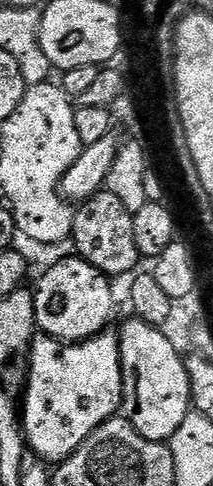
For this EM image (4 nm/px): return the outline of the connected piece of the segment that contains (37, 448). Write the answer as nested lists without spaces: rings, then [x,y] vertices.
[[[107,330],[79,344],[64,344],[50,336],[35,335],[30,345],[30,371],[26,374],[24,395],[20,401],[22,429],[26,446],[42,461],[57,466],[66,460],[104,422],[119,415],[122,406],[122,355],[120,340],[113,331]]]

